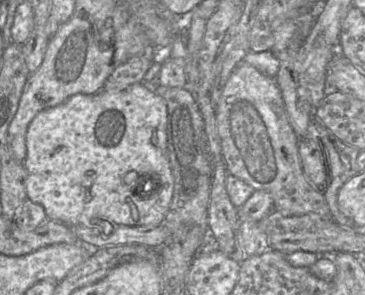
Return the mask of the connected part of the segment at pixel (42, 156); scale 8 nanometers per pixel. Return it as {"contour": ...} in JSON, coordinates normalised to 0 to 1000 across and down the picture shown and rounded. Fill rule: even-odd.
{"contour":[[[392,275],[362,285],[342,305],[318,315],[299,315],[279,302],[252,322],[205,319],[156,359],[115,373],[82,414],[71,447],[71,529],[63,549],[71,576],[74,671],[121,705],[129,742],[173,756],[192,773],[214,763],[247,769],[255,739],[285,739],[318,763],[345,766],[433,766],[449,759],[477,637],[477,603],[458,519],[458,407],[460,380],[452,336],[436,325],[414,288]],[[400,600],[416,600],[430,617],[433,641],[414,661],[397,661],[395,644],[389,644],[389,620]]]}

